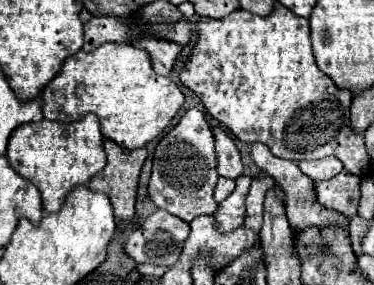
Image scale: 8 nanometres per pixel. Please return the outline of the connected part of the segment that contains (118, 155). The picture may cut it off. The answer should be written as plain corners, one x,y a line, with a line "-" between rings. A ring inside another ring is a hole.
104,141
104,151
108,155
108,163
102,173
98,173
88,187
110,197
116,223
134,217
134,201
138,175
146,161
146,149
122,149
112,141

